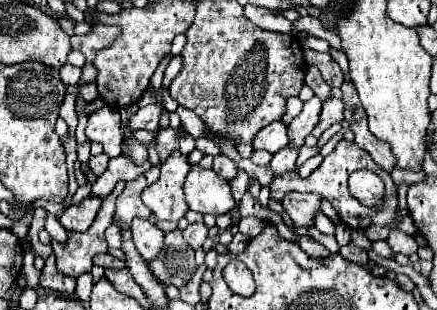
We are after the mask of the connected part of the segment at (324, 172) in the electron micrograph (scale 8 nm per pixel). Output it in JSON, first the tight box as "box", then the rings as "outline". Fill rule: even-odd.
{"box":[271,139,397,229],"outline":[[[341,139],[341,141],[335,145],[333,153],[329,153],[329,155],[323,159],[323,163],[321,163],[307,179],[301,179],[301,177],[297,175],[297,171],[291,171],[291,173],[285,173],[285,175],[273,179],[273,183],[271,183],[271,197],[273,197],[273,199],[283,199],[289,191],[303,191],[303,193],[311,191],[311,193],[319,193],[321,197],[329,199],[329,201],[333,203],[337,215],[343,215],[343,223],[350,225],[352,229],[359,229],[360,225],[365,225],[366,228],[373,225],[373,223],[375,223],[375,225],[387,225],[387,223],[391,223],[391,221],[395,219],[395,211],[397,211],[397,191],[395,191],[395,185],[393,185],[393,181],[391,181],[391,175],[389,175],[387,171],[383,171],[383,169],[367,155],[367,151],[359,149],[353,141],[345,141],[345,139]],[[357,169],[369,169],[369,171],[377,173],[377,175],[383,179],[383,183],[385,183],[385,201],[381,203],[381,207],[377,207],[377,209],[375,209],[375,207],[365,207],[361,201],[357,201],[357,199],[351,195],[349,185],[347,185],[347,179],[349,179],[349,175],[351,175],[353,171],[357,171]]]}

